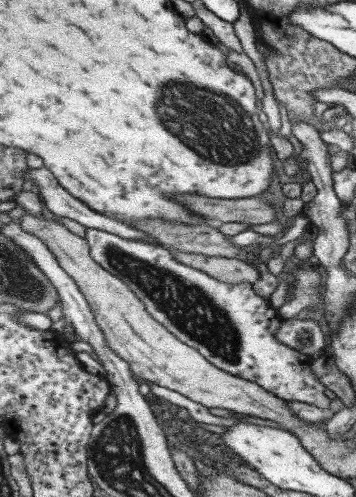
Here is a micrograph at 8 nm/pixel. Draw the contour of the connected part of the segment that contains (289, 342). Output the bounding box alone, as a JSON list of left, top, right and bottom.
[275,319,324,359]

